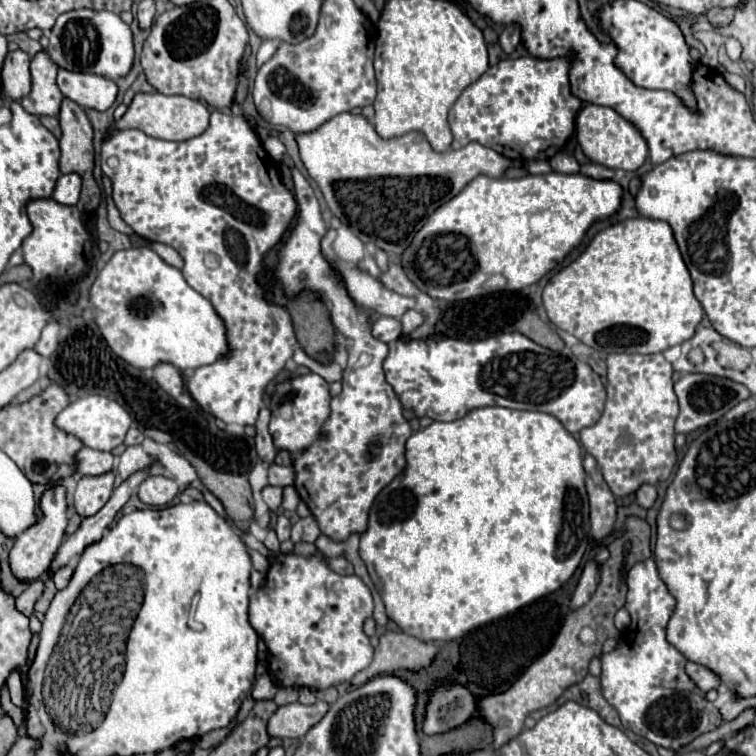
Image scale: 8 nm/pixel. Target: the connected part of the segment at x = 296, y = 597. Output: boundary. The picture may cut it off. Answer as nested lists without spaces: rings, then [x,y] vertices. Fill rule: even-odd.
[[[321,551],[309,555],[309,557],[301,557],[295,553],[289,555],[281,555],[269,569],[265,585],[257,591],[251,593],[251,601],[249,601],[249,621],[253,625],[253,629],[259,633],[259,637],[263,637],[267,651],[269,651],[269,667],[271,667],[271,675],[277,679],[277,683],[285,685],[285,687],[309,687],[309,689],[327,689],[333,685],[339,685],[343,681],[351,681],[355,673],[363,671],[371,661],[373,661],[373,647],[369,643],[369,637],[363,633],[363,621],[367,617],[373,615],[373,597],[367,589],[367,585],[357,577],[357,575],[337,575],[335,571],[329,569],[329,565],[325,563],[325,557],[321,555]]]

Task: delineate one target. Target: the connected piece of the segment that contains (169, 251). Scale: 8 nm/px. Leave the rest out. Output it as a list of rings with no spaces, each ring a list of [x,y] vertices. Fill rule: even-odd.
[[[151,243],[149,247],[151,247],[165,263],[169,263],[169,265],[173,265],[173,267],[177,267],[177,269],[183,267],[183,259],[179,257],[179,253],[177,253],[171,245],[165,245],[165,243]]]

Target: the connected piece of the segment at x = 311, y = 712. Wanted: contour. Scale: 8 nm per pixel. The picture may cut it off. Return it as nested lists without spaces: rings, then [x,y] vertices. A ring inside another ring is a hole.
[[[317,701],[313,705],[303,703],[289,703],[281,705],[267,721],[267,733],[269,737],[303,737],[315,723],[323,719],[329,705],[325,701]]]

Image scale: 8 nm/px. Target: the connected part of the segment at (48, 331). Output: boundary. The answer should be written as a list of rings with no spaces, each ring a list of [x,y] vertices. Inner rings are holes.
[[[51,319],[51,321],[45,325],[45,329],[43,329],[41,339],[39,339],[39,343],[35,345],[35,351],[41,353],[43,357],[49,357],[49,355],[57,349],[57,345],[59,345],[59,331],[61,331],[59,321]]]

